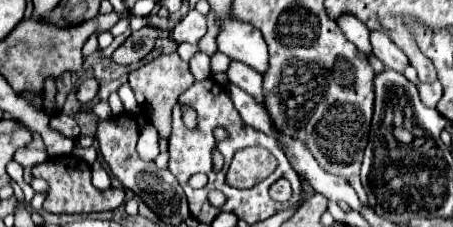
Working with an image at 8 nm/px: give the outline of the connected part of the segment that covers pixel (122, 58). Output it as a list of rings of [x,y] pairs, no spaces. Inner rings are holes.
[[[143,27],[139,31],[133,31],[131,37],[113,53],[113,61],[121,65],[141,61],[153,49],[157,37],[167,37],[167,31],[155,27]]]

